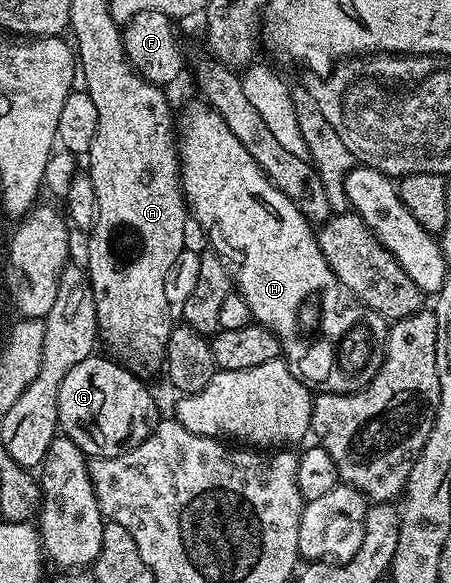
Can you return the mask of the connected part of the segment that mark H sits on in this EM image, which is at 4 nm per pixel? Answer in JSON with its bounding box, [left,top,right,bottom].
[176,102,388,394]

